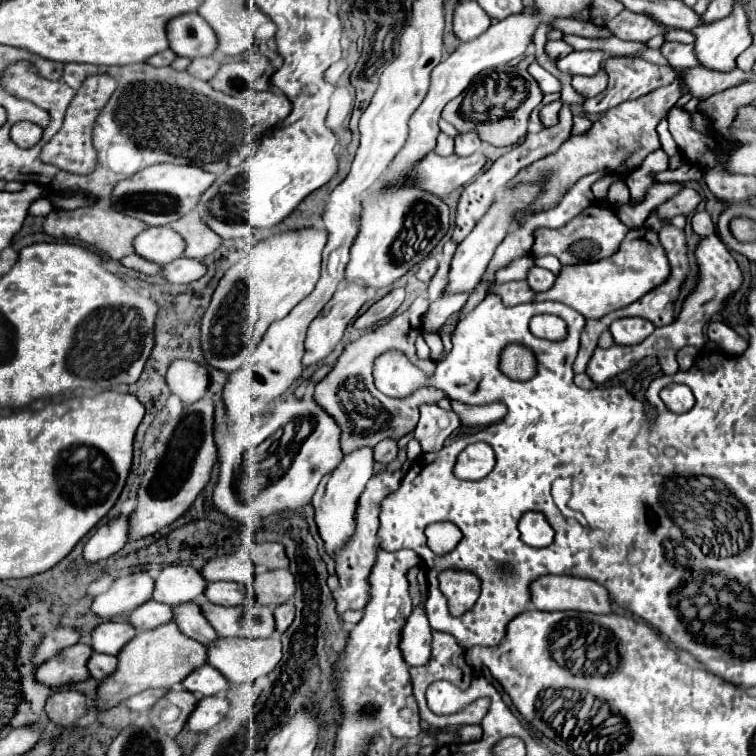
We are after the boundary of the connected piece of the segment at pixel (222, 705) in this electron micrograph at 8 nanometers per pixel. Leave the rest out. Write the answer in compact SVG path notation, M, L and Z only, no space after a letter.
M224 695L200 699L198 707L192 711L192 715L190 715L186 725L196 735L206 733L214 725L218 725L226 717L226 713L228 713L228 701L226 701Z

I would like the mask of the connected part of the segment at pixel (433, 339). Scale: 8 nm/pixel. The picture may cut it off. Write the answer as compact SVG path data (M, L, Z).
M422 331L422 333L424 333L424 339L430 347L430 357L434 357L434 361L442 361L444 359L444 345L442 345L440 335L434 335L428 331Z

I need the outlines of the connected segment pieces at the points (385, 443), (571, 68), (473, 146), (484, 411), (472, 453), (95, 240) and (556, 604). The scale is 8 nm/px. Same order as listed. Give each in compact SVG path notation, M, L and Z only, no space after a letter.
M384 439L374 447L374 463L388 465L394 461L398 454L397 441Z
M572 51L564 59L560 59L556 67L562 73L570 75L596 75L606 57L608 55L604 51Z
M474 133L458 135L454 143L456 143L456 145L454 145L454 153L456 153L456 155L464 155L464 157L476 153L476 151L480 149L480 145L482 145L482 141L480 141Z
M462 403L454 407L456 415L460 417L460 423L466 427L486 427L490 423L500 421L506 415L506 405L484 405L484 407L472 407L464 409Z
M476 443L468 445L456 459L454 465L454 475L458 479L468 479L468 481L478 481L486 477L494 469L494 449L488 443Z
M84 207L84 209L74 209L74 211L62 211L54 209L46 219L44 219L44 231L56 239L72 239L72 241L82 241L86 245L92 245L106 253L112 259L122 259L126 255L132 255L132 239L140 231L144 231L144 223L128 219L126 215L120 215L112 209L100 209L100 207Z
M544 575L532 583L532 605L542 611L588 611L588 613L612 613L608 589L596 581L570 577L570 575Z

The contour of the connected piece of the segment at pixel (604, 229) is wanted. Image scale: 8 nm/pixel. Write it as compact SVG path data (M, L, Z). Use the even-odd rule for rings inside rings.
M604 201L588 205L582 213L578 213L572 221L568 221L560 229L536 229L534 231L534 245L532 245L532 255L534 257L544 257L544 255L554 255L560 259L562 265L578 265L578 263L588 263L588 261L600 261L610 257L612 253L618 251L622 239L626 237L630 229L618 219L616 209Z

